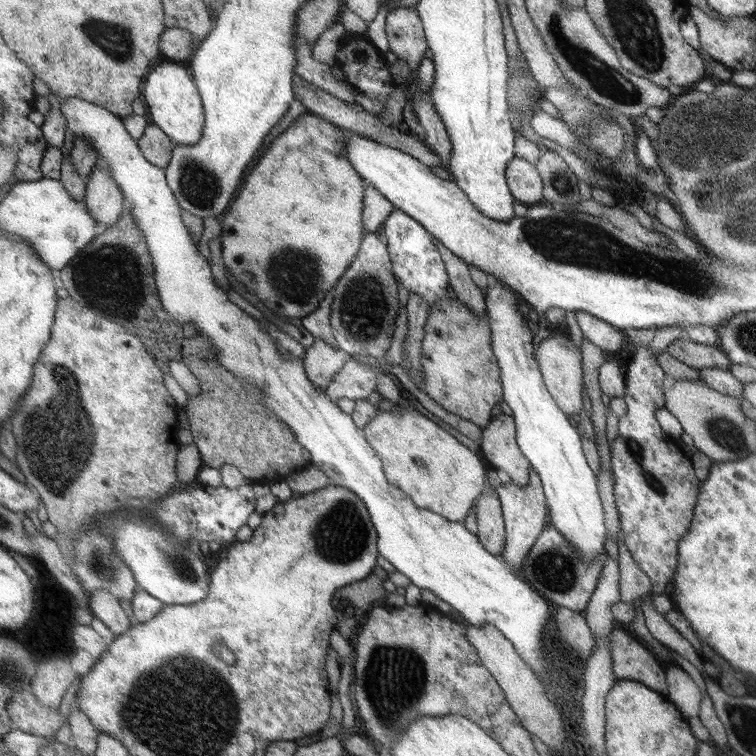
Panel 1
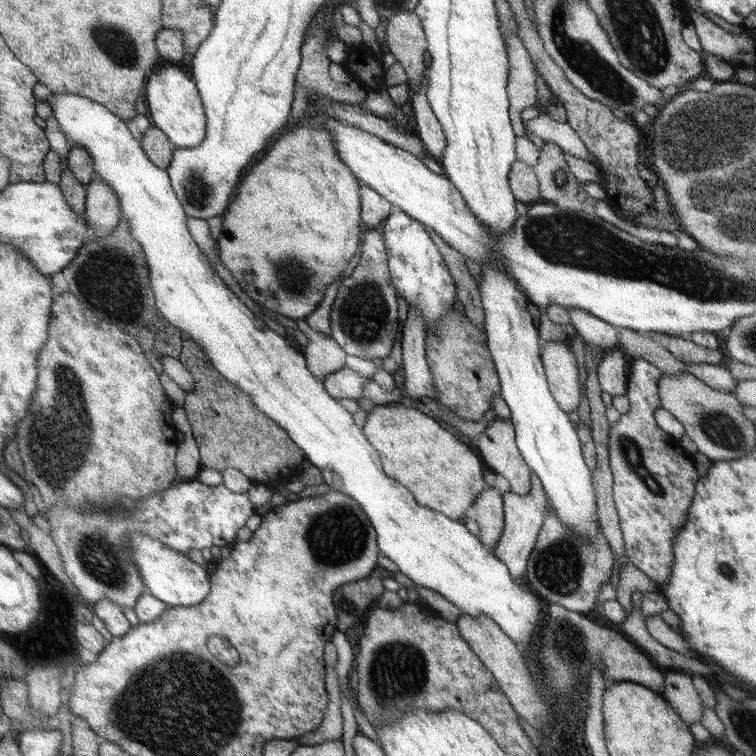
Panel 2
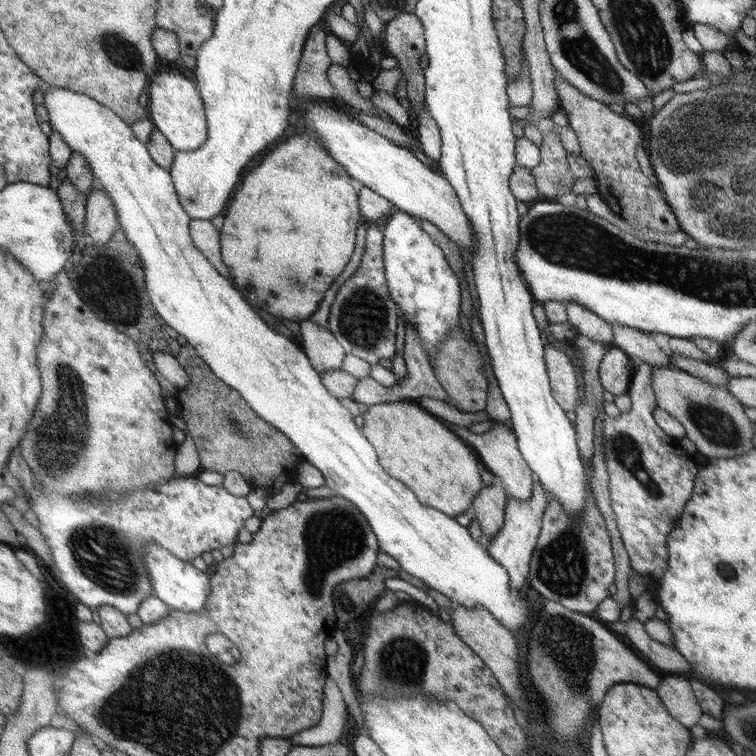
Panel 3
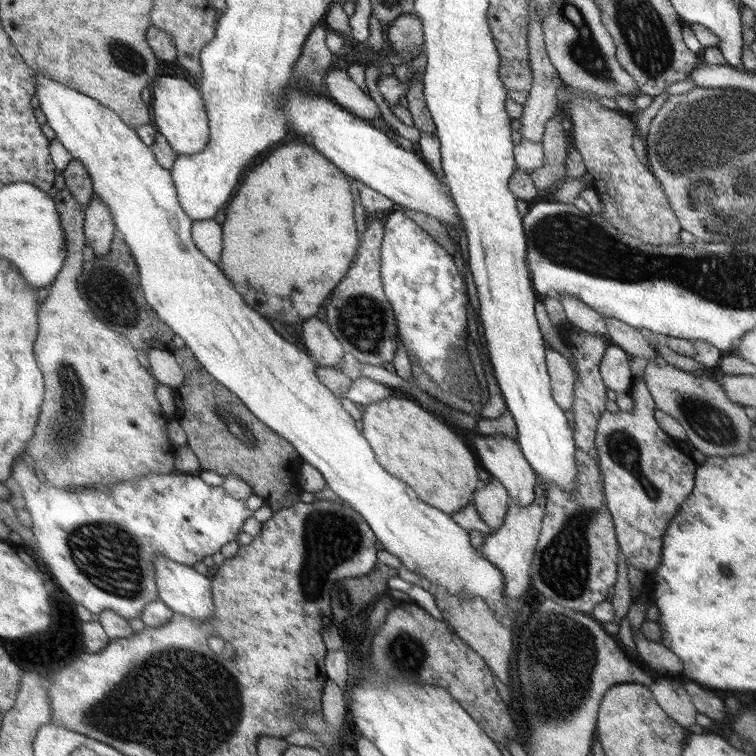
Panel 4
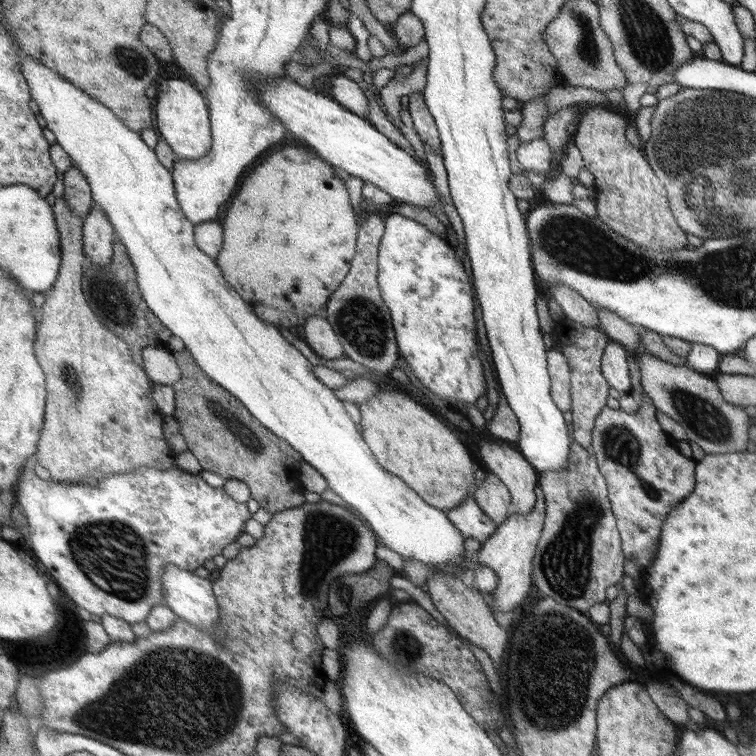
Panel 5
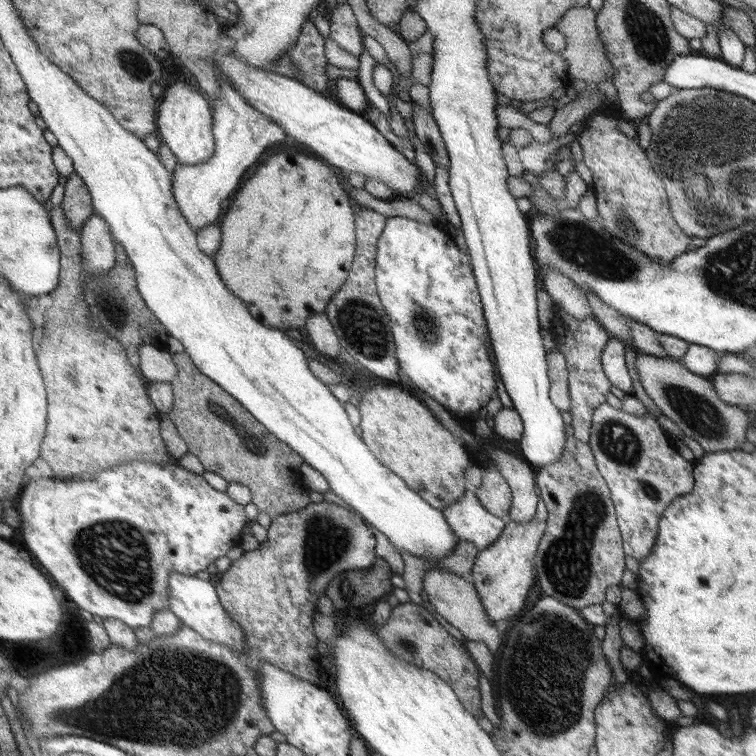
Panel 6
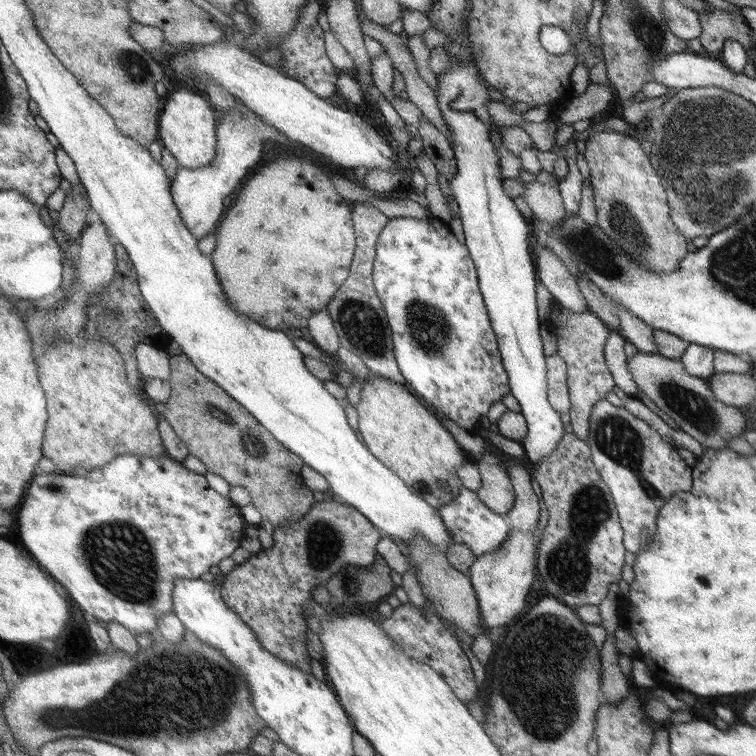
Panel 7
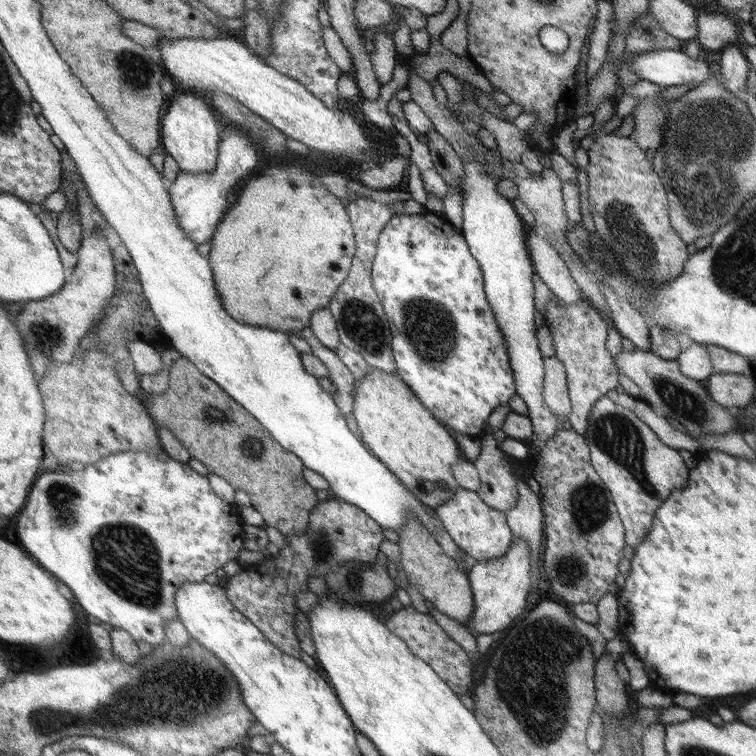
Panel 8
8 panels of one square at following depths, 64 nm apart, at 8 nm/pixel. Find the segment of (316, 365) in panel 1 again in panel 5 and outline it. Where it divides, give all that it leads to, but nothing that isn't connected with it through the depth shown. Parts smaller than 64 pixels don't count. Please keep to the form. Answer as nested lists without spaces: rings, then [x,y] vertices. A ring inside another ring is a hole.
[[[321,314],[308,318],[303,326],[305,343],[315,356],[333,360],[333,358],[339,358],[345,354],[332,325]]]

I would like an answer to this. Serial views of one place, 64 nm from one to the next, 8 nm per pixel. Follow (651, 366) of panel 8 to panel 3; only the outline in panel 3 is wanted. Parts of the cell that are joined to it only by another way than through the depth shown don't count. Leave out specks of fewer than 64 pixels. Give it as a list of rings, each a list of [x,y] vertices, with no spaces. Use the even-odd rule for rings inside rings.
[[[671,366],[651,367],[651,385],[658,396],[659,408],[673,416],[685,430],[686,437],[696,446],[696,452],[707,459],[743,456],[753,445],[753,426],[743,414],[743,406],[725,386],[709,385]]]

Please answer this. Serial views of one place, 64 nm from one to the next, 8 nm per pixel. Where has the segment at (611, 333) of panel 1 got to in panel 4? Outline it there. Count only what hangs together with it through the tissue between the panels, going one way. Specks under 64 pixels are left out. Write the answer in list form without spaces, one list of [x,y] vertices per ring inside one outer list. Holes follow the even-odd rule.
[[[559,297],[557,302],[561,304],[567,322],[585,332],[607,340],[605,321],[595,310],[587,307],[582,301],[576,300],[575,297]]]

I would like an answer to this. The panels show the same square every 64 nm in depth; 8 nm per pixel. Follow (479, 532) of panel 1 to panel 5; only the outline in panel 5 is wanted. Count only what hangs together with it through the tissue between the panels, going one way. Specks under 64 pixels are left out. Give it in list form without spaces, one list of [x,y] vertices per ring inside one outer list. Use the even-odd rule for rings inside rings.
[[[487,472],[480,486],[472,492],[472,496],[478,507],[497,526],[508,518],[510,494],[495,474]]]

